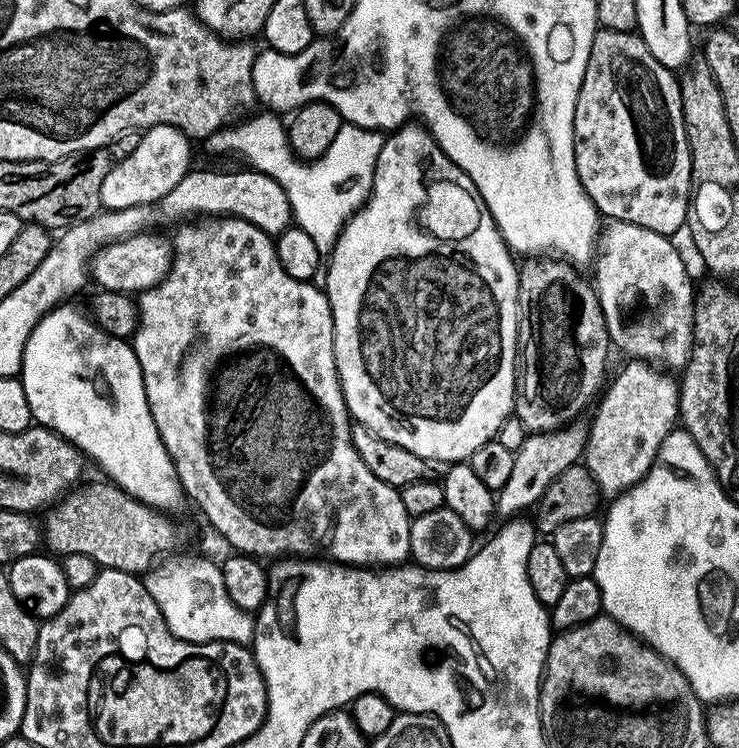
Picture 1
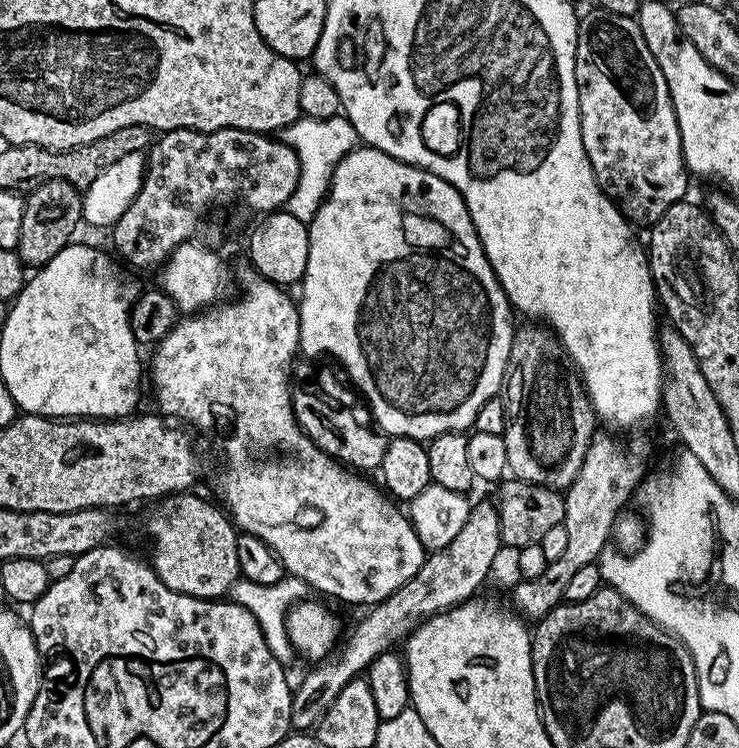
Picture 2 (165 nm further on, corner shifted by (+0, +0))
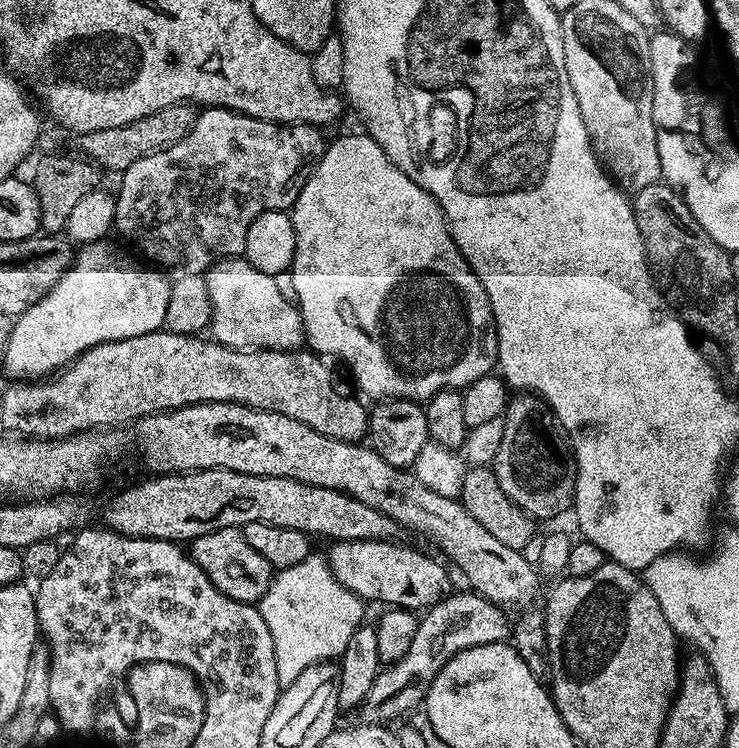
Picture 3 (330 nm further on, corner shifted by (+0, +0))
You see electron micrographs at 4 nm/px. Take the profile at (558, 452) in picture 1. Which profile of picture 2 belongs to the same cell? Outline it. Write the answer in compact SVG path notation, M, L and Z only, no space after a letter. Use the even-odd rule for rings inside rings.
M488 500L476 502L472 507L466 524L458 532L454 541L450 542L450 546L444 547L440 551L429 553L410 582L404 583L390 598L373 605L367 611L369 613L355 626L348 640L346 638L343 641L343 644L345 644L344 646L342 644L339 649L339 652L341 652L338 660L332 656L321 661L318 665L312 667L314 669L303 678L300 686L299 684L297 685L293 695L291 710L292 728L300 732L313 729L317 721L324 716L325 711L332 704L334 698L337 697L339 690L346 686L346 682L357 679L381 652L389 651L395 645L393 644L394 642L400 639L400 641L403 641L413 629L419 627L429 616L455 608L459 604L467 603L477 593L475 591L487 578L500 552L500 548L503 549L503 546L499 507L493 501L492 503Z

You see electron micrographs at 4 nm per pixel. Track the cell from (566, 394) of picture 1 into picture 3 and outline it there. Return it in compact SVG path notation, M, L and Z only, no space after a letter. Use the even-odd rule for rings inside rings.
M516 394L502 417L504 433L494 457L498 486L533 521L552 520L571 509L576 494L576 466L568 441L551 408L535 394Z

